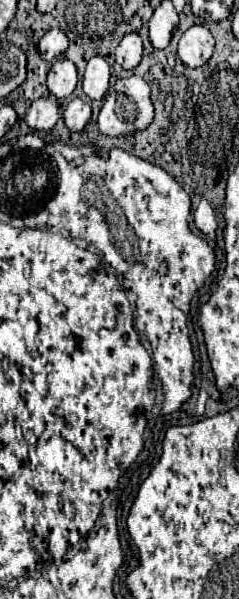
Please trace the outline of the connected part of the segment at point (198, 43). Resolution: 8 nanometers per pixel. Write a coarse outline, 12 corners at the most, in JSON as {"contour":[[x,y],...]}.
{"contour":[[206,26],[188,28],[178,58],[188,68],[204,66],[214,52]]}

